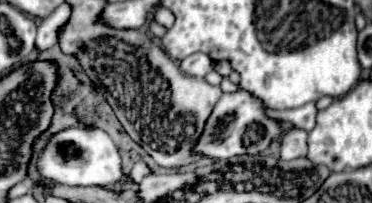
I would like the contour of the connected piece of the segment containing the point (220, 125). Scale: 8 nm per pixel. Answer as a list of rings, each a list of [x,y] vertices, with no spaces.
[[[238,89],[234,93],[224,93],[220,101],[214,105],[210,117],[204,123],[204,131],[198,137],[192,151],[196,155],[208,157],[208,159],[230,159],[236,155],[258,155],[270,147],[272,141],[276,141],[282,135],[282,121],[272,119],[266,113],[266,107],[260,99],[252,97],[248,91]]]

